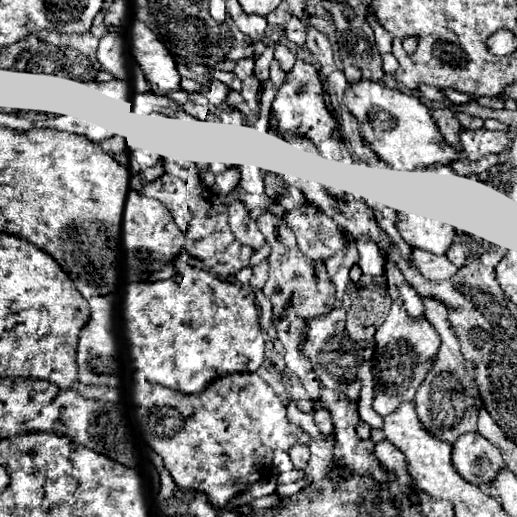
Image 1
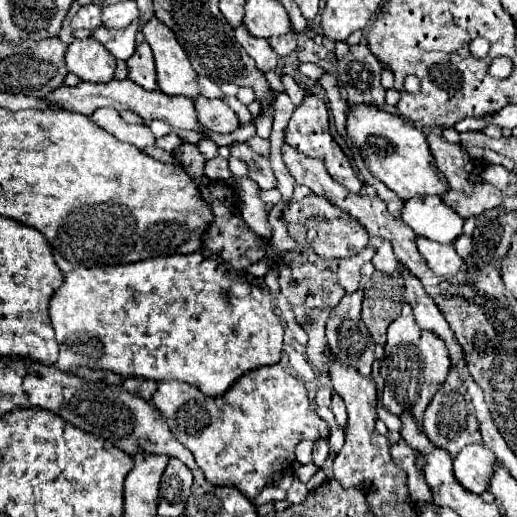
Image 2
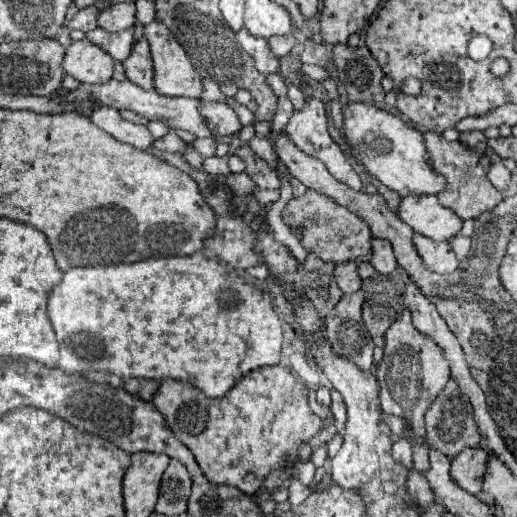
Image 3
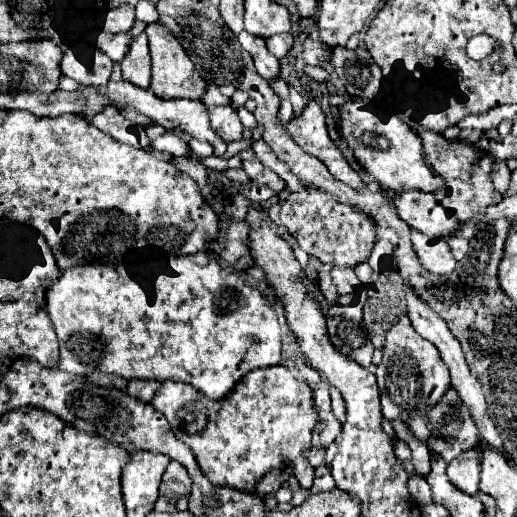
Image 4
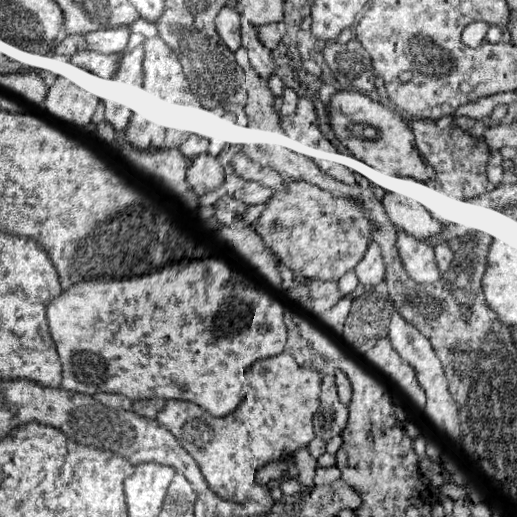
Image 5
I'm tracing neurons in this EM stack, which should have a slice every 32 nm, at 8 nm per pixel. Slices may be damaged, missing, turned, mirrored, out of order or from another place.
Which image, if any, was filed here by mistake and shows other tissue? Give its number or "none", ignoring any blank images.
none

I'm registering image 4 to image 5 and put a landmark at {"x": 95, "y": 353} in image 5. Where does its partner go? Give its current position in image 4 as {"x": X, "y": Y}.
{"x": 94, "y": 332}

